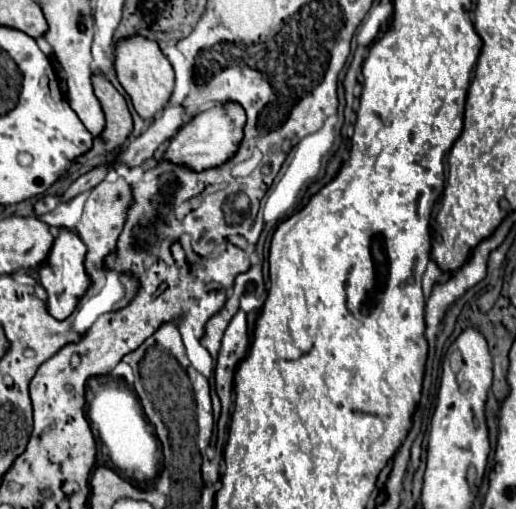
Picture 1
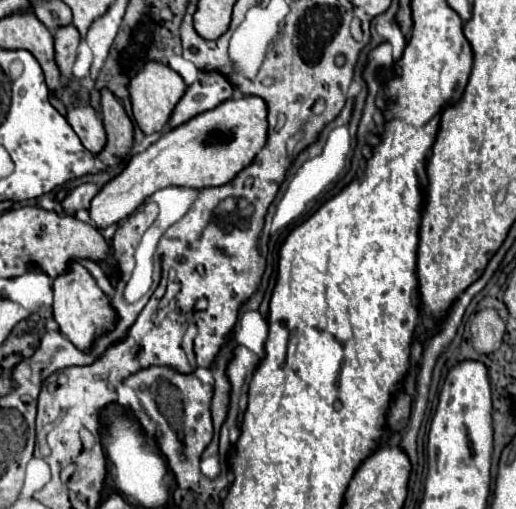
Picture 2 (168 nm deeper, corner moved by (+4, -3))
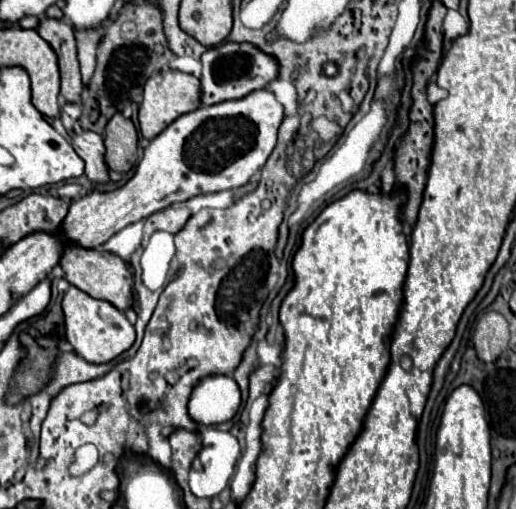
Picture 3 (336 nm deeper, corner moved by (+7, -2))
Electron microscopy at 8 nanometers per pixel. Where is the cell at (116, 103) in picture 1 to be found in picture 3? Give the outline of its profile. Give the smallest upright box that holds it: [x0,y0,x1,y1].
[105,112,137,172]

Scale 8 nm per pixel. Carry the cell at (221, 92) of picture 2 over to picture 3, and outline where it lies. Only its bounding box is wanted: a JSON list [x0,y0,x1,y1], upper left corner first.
[201,42,277,106]

